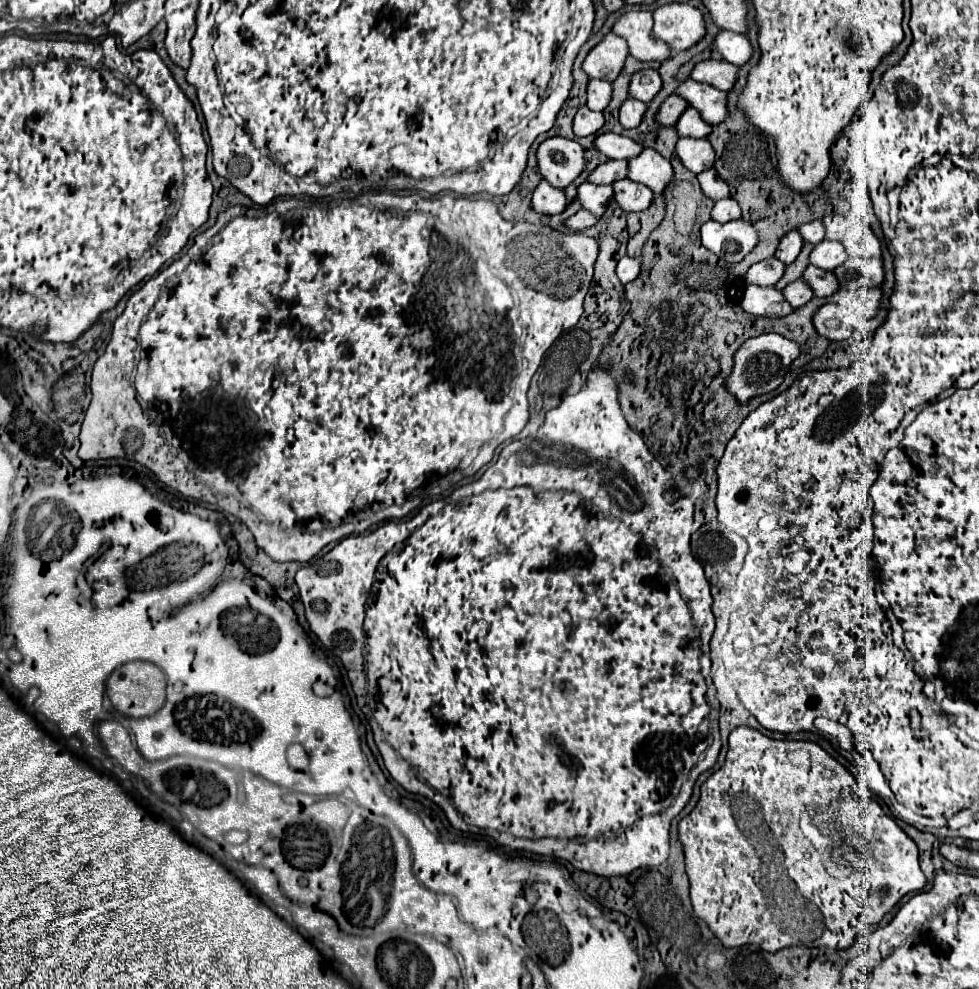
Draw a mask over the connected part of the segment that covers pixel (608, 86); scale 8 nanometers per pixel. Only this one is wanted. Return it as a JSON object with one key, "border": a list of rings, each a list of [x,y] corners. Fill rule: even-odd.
{"border":[[[590,79],[588,85],[588,107],[592,111],[604,111],[610,103],[610,93],[612,93],[612,83],[602,81],[602,79]]]}

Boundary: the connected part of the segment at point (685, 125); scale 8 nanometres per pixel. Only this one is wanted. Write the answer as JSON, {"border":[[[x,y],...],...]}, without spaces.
{"border":[[[686,109],[676,123],[676,131],[680,137],[708,137],[712,125],[702,121],[696,109]]]}

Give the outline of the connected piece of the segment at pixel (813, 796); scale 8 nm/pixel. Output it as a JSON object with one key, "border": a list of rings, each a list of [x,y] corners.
{"border":[[[750,727],[734,729],[730,733],[724,767],[720,767],[708,777],[708,781],[702,785],[702,793],[696,809],[688,817],[684,817],[678,827],[680,827],[680,841],[686,851],[686,871],[692,883],[690,899],[694,905],[694,913],[708,923],[708,927],[714,931],[714,935],[722,941],[724,947],[742,947],[748,943],[756,943],[770,953],[792,945],[802,945],[802,947],[826,945],[832,949],[846,949],[854,943],[856,935],[864,927],[878,923],[906,893],[920,891],[926,885],[926,877],[918,865],[916,843],[882,811],[881,803],[872,795],[858,795],[856,779],[840,763],[836,763],[836,759],[832,759],[820,745],[812,741],[780,741],[780,739],[770,739]]]}

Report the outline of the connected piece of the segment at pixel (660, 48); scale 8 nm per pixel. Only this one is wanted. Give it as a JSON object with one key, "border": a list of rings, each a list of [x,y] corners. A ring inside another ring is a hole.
{"border":[[[628,11],[614,25],[614,33],[628,41],[630,55],[638,61],[666,61],[672,55],[670,45],[652,37],[652,11]]]}

